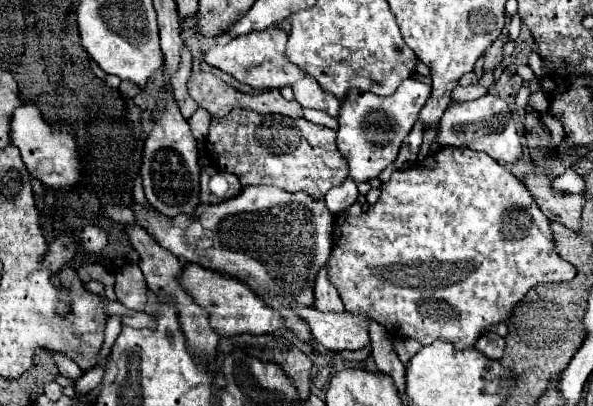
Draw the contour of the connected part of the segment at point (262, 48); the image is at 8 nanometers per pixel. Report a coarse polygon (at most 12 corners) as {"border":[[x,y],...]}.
{"border":[[279,27],[211,47],[205,63],[253,89],[291,87],[307,73],[285,57]]}

